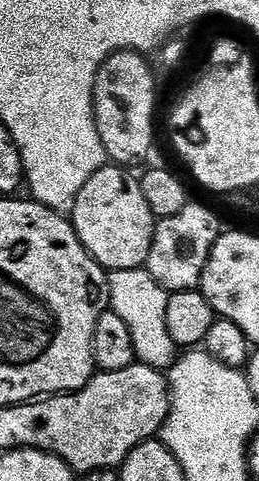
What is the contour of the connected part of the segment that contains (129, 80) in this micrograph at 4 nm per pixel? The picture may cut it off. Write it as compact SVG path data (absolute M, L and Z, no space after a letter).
M123 49L111 55L97 72L93 92L93 114L106 158L118 167L145 161L153 149L153 116L157 113L157 81L142 54Z

